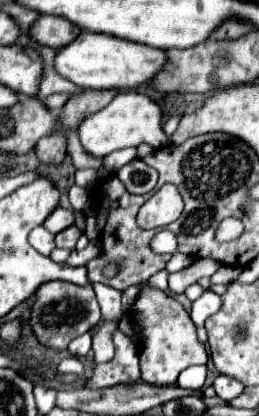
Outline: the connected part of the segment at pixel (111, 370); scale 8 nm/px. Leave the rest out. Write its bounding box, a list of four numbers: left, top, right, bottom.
[88,331,140,387]

